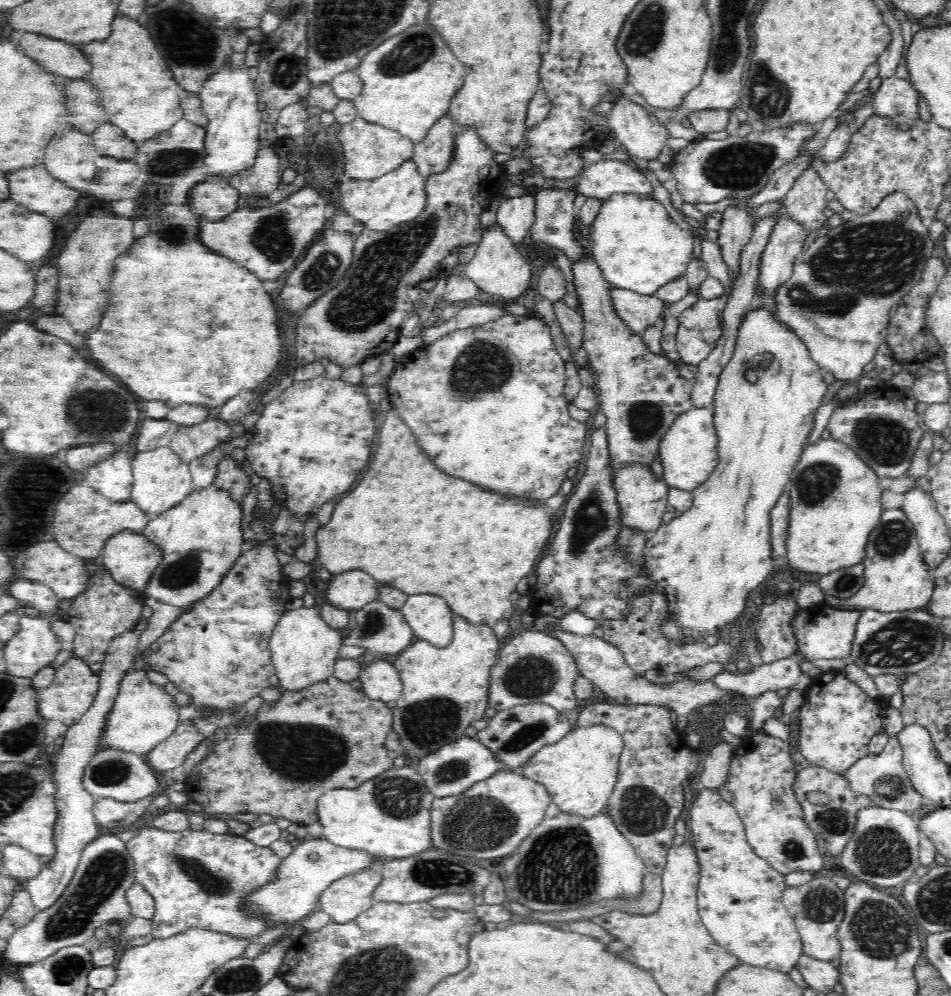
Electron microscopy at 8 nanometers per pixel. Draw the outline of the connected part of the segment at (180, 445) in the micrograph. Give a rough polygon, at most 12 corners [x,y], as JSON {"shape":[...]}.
{"shape":[[208,416],[179,426],[169,448],[186,463],[231,434],[231,422]]}

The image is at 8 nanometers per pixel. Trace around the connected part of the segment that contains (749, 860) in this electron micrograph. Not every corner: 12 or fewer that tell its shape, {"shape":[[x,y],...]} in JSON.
{"shape":[[699,787],[688,808],[696,900],[714,941],[782,973],[802,944],[785,874],[735,808]]}

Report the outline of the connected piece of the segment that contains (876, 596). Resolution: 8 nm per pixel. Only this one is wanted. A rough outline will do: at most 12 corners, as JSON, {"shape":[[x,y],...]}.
{"shape":[[902,510],[865,540],[862,588],[842,610],[918,611],[934,577]]}

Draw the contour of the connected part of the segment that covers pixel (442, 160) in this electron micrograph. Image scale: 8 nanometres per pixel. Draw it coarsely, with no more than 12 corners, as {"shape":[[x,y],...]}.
{"shape":[[438,117],[414,143],[413,161],[426,178],[449,163],[456,122]]}

